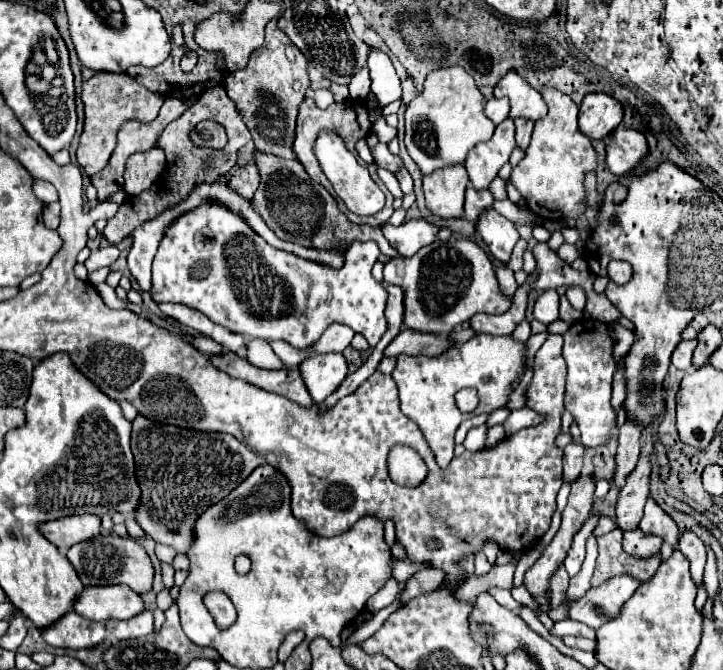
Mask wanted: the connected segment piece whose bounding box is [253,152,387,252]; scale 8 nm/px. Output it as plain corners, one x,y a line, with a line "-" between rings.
255,152
255,164
261,172
261,184
253,196
253,210
263,218
263,222
281,238
293,244
301,244
305,248
317,248
317,250
335,250
339,248
341,252
345,252
355,240
365,242
365,240
375,240
383,246
387,246
387,240
383,236
383,232
379,228
373,226
365,226
365,224
353,224
347,220
347,216
343,212
339,212
337,202
333,200
333,196
319,184
315,184
311,180
311,176
303,170
301,162
297,160
285,160
285,158
275,158
271,154
257,154

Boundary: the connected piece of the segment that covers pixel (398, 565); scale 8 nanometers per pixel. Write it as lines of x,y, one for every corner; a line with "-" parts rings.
393,558
391,560
391,578
397,578
401,584
409,578
409,576
413,576
417,570
421,570
423,568
423,564
413,564
413,562
409,562
409,560
397,560
397,558

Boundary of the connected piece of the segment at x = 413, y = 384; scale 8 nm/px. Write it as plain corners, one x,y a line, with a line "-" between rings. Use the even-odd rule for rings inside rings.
477,334
469,342
453,346
451,350
447,350
447,354
441,354
437,358
407,354
397,356
393,380
401,392
401,412
419,424
441,468
445,468
453,458
453,436
463,420
507,406
513,384
519,382
525,374
525,350
527,342
515,340
513,336
-
461,388
477,390
479,406
475,408
475,412
465,414
457,408
455,394

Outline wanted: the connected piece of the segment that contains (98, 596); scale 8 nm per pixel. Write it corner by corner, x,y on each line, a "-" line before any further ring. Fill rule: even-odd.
125,584
117,586
89,586
79,594
75,612
97,622
105,620
129,620
143,612
145,604
137,592

